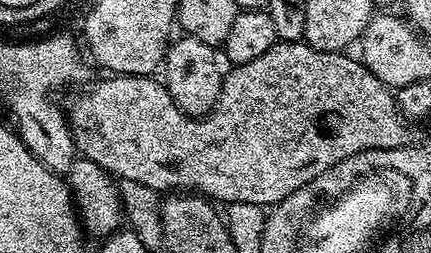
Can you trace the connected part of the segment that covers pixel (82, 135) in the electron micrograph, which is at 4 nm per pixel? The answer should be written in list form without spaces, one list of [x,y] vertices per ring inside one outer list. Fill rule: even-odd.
[[[305,40],[278,41],[271,49],[264,51],[264,55],[260,55],[260,59],[252,59],[252,63],[235,65],[229,70],[231,73],[227,72],[223,76],[220,95],[204,117],[190,117],[184,111],[180,111],[180,107],[176,107],[165,84],[153,76],[106,75],[103,76],[106,77],[103,81],[92,82],[93,80],[91,80],[89,83],[83,84],[77,91],[71,92],[74,94],[71,95],[70,102],[65,102],[64,112],[70,122],[70,133],[74,137],[75,150],[92,163],[96,163],[115,179],[144,183],[144,187],[152,187],[159,195],[166,195],[171,191],[189,191],[191,194],[201,195],[214,203],[235,201],[236,203],[256,203],[263,207],[273,207],[279,205],[288,195],[292,195],[292,191],[312,183],[312,179],[316,179],[316,175],[328,171],[333,165],[352,155],[360,155],[364,151],[373,149],[400,149],[415,140],[414,133],[410,130],[411,122],[399,111],[395,94],[390,86],[385,85],[380,79],[376,79],[376,75],[372,75],[372,71],[368,71],[368,67],[363,65],[357,56],[349,57],[350,55],[346,51],[325,53],[307,45]]]

